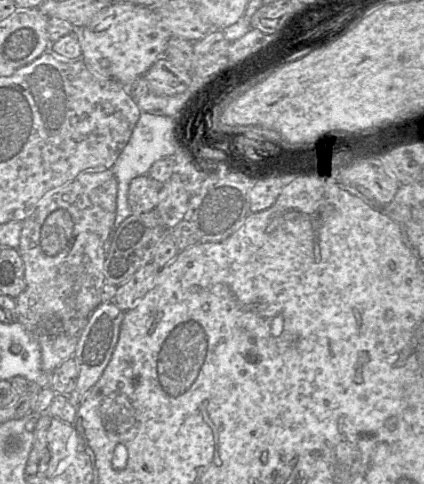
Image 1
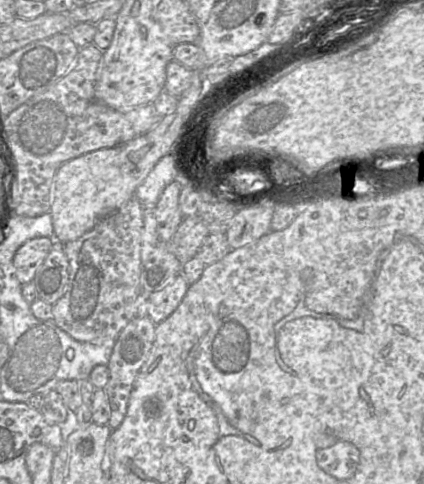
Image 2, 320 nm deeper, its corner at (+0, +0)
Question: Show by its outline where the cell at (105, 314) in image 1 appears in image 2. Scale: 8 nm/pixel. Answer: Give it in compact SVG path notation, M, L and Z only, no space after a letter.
M135 317L120 331L115 340L115 344L107 364L109 379L105 387L103 387L103 390L108 396L110 405L110 417L107 425L112 430L118 428L125 417L133 383L152 347L155 338L155 327L156 325L149 317Z

